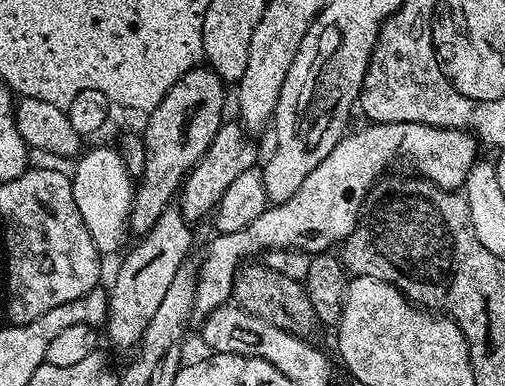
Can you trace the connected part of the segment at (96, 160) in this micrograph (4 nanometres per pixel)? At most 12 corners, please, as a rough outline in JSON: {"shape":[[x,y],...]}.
{"shape":[[114,147],[76,160],[71,188],[100,254],[128,234],[134,182]]}

